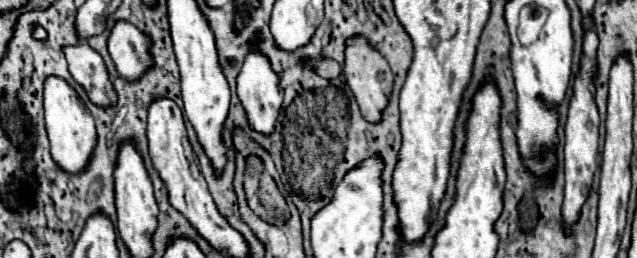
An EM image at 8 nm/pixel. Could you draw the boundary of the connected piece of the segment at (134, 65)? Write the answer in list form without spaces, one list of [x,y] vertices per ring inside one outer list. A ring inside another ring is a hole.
[[[124,20],[116,22],[108,38],[108,50],[116,64],[116,70],[130,82],[140,80],[154,66],[150,48],[150,38],[134,24],[128,24]]]

